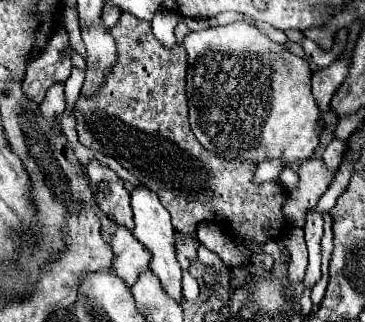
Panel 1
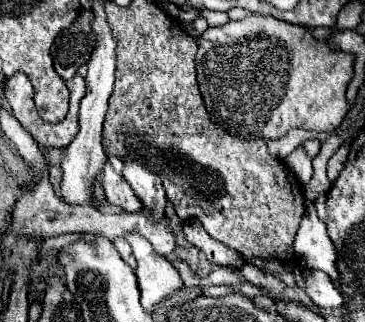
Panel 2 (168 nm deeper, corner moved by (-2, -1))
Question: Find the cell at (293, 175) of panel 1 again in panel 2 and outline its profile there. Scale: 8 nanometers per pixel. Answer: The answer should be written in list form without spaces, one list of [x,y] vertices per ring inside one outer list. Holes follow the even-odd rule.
[[[298,147],[296,151],[292,151],[292,153],[286,157],[286,161],[288,161],[290,171],[294,171],[294,175],[298,177],[298,181],[300,181],[302,185],[306,185],[306,183],[310,181],[310,177],[312,177],[312,159],[308,159],[308,157],[300,151],[300,147]]]

